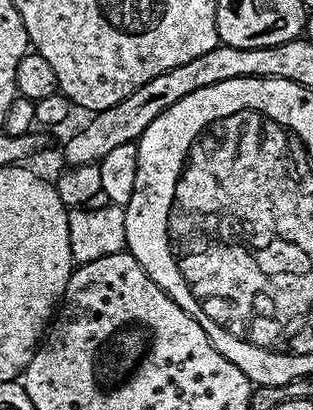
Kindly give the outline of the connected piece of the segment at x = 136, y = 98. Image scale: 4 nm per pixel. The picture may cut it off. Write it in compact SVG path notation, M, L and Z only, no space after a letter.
M291 40L281 46L261 46L260 48L238 48L228 44L218 44L213 50L200 54L189 62L181 62L181 66L173 66L173 70L165 70L157 74L145 86L141 86L129 98L125 98L117 106L107 108L103 112L94 113L92 124L87 124L83 132L79 132L67 144L68 165L90 164L103 159L113 146L130 144L138 141L139 136L166 108L181 102L193 90L205 90L205 86L217 86L217 82L229 82L229 78L249 78L256 76L262 80L288 80L293 74L281 72L277 62L285 60L285 50L291 48Z

